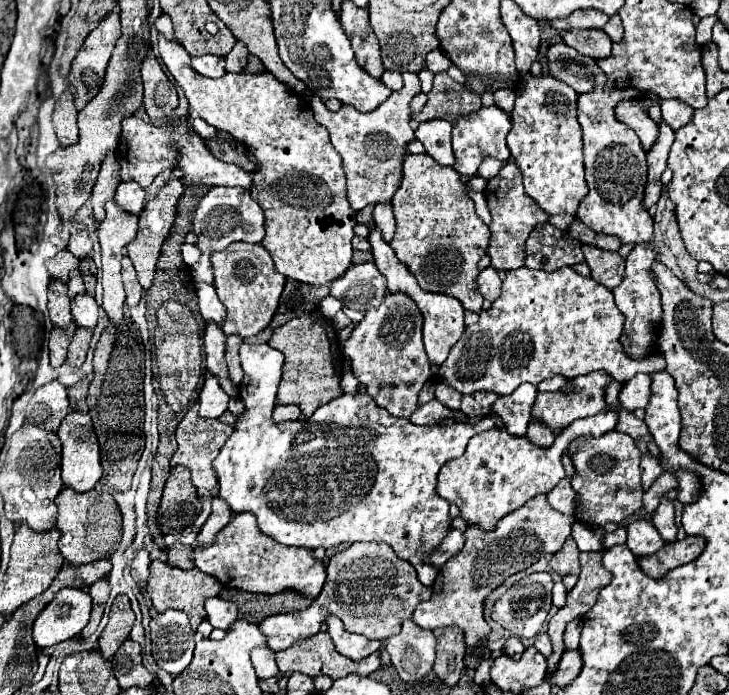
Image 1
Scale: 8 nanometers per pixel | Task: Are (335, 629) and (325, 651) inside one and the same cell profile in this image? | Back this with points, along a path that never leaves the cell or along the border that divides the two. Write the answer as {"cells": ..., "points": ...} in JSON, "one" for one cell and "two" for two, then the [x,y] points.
{"cells":"two","points":[[324,629],[331,635],[337,652],[351,660],[359,661],[370,656],[373,652],[380,651]]}

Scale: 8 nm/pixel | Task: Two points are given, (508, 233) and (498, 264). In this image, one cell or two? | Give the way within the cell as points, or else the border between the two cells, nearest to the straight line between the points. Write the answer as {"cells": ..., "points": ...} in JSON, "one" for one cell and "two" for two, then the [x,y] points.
{"cells":"one","points":[[507,251]]}

